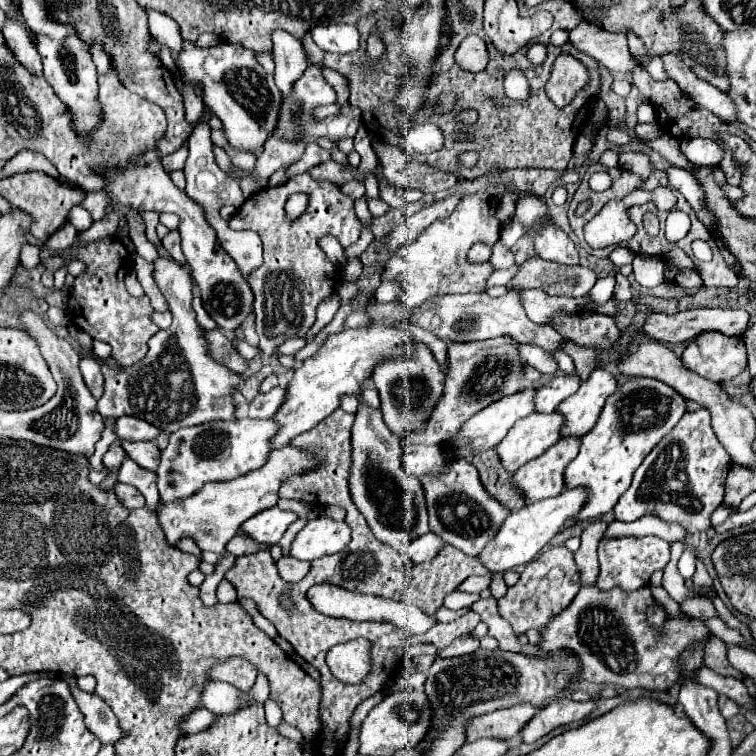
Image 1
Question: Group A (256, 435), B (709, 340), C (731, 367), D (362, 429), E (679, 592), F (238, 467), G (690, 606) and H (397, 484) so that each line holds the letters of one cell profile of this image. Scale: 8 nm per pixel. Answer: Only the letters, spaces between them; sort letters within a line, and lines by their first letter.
A F
B C
D H
E
G

